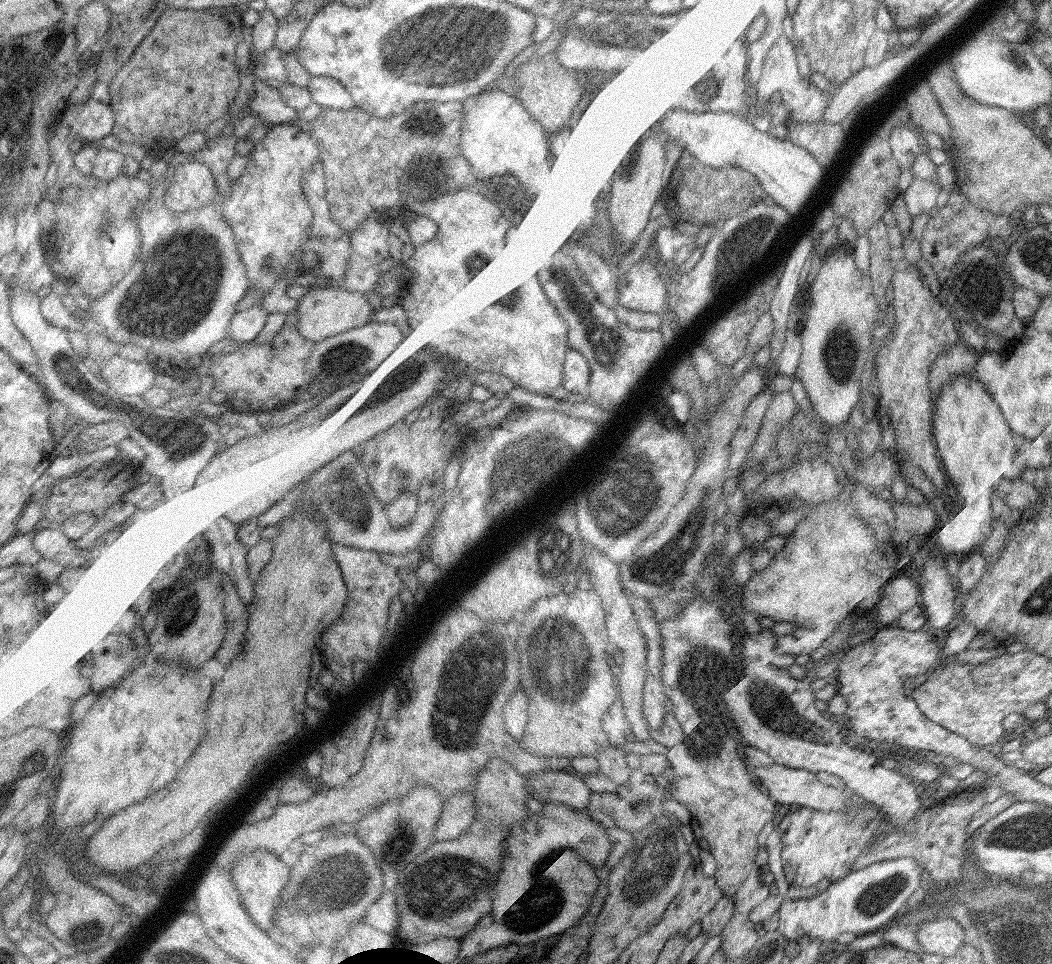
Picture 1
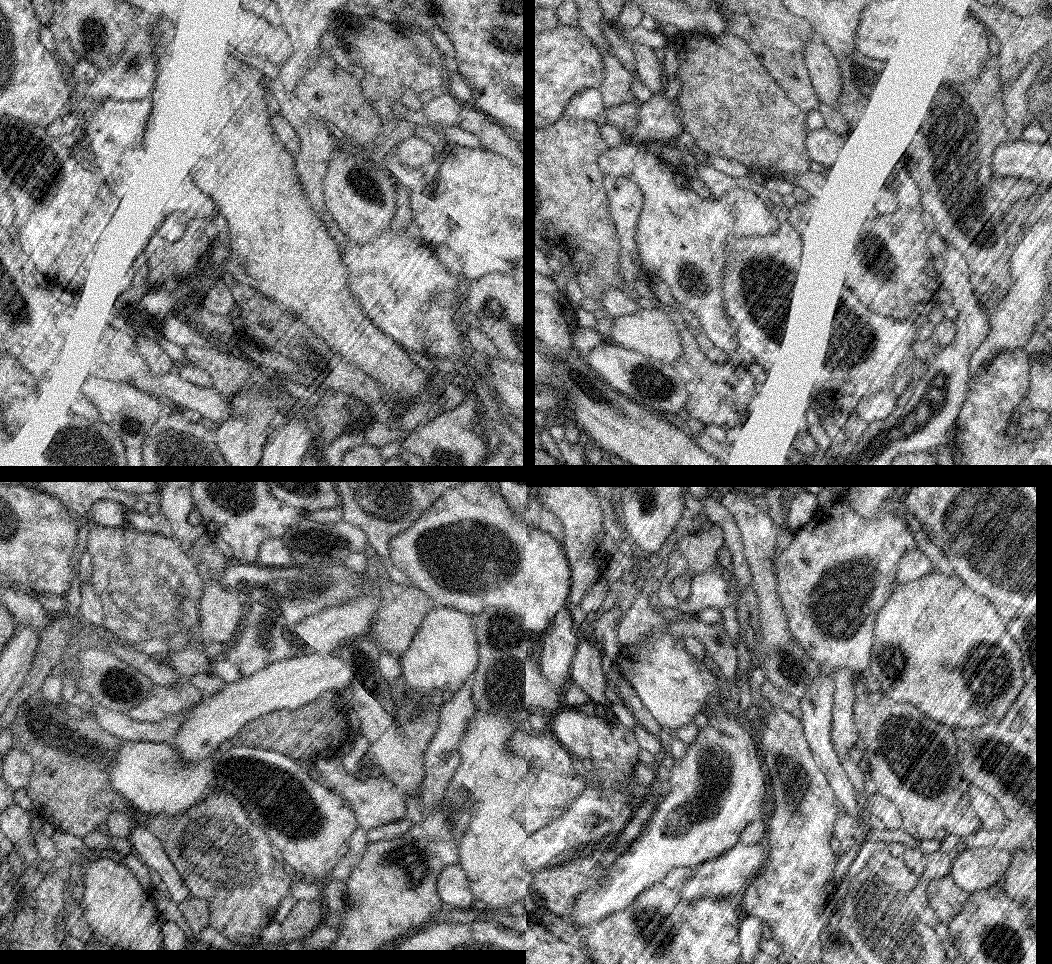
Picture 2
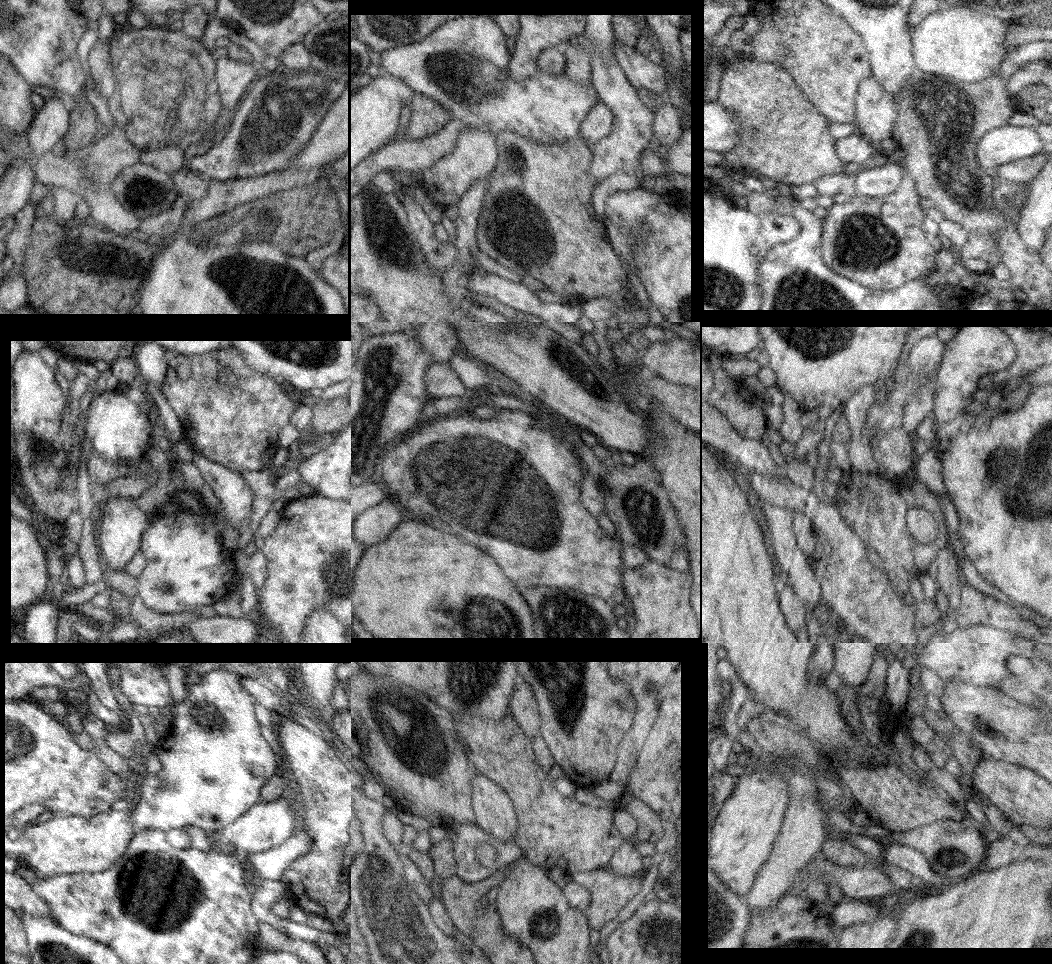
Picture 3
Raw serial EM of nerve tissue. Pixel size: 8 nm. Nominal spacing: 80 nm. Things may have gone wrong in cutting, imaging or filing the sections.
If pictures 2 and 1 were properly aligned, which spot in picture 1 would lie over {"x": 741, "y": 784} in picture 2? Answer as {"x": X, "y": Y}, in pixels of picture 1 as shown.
{"x": 740, "y": 708}

